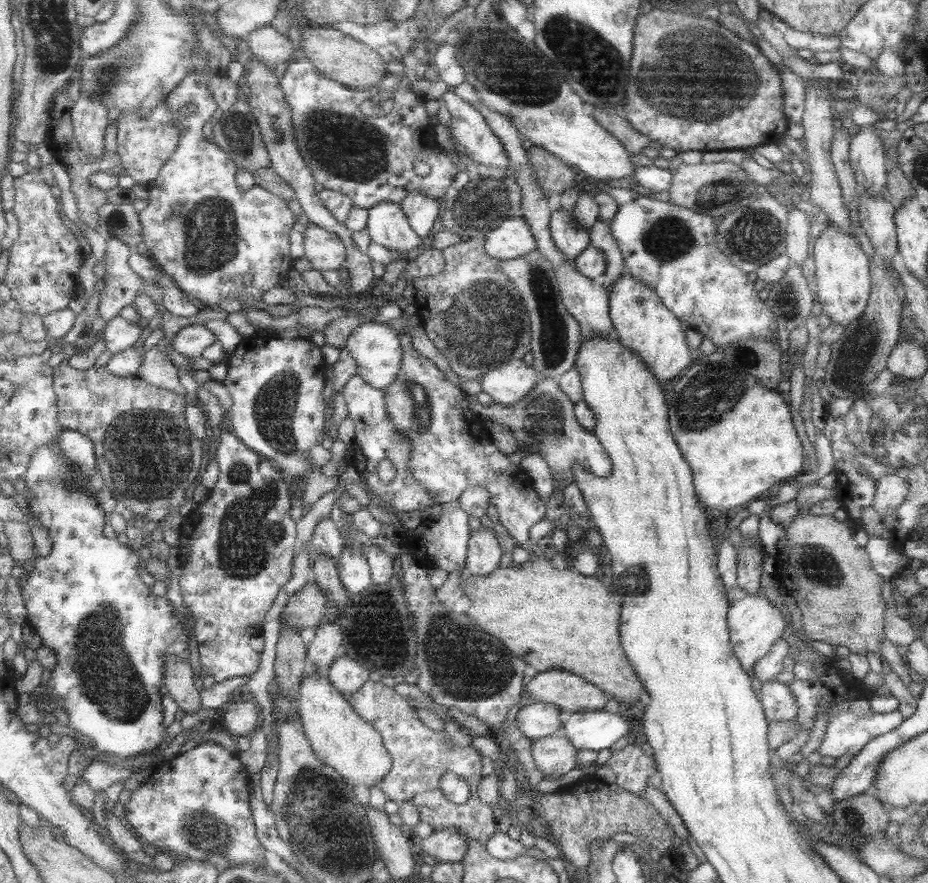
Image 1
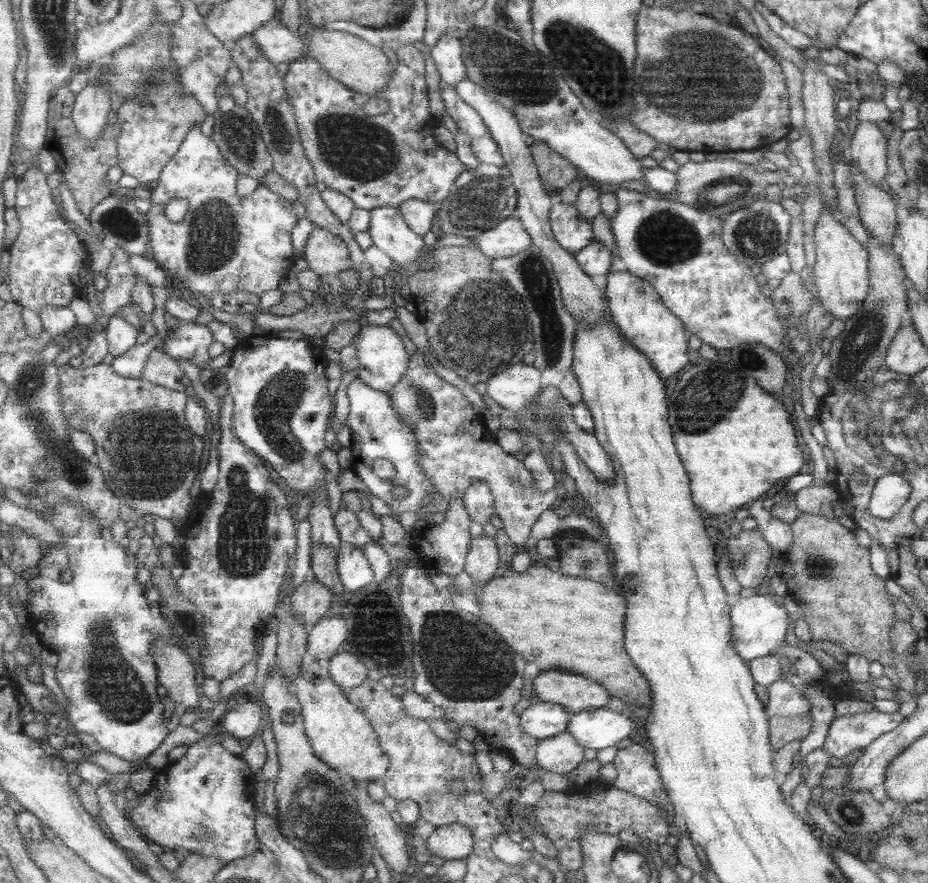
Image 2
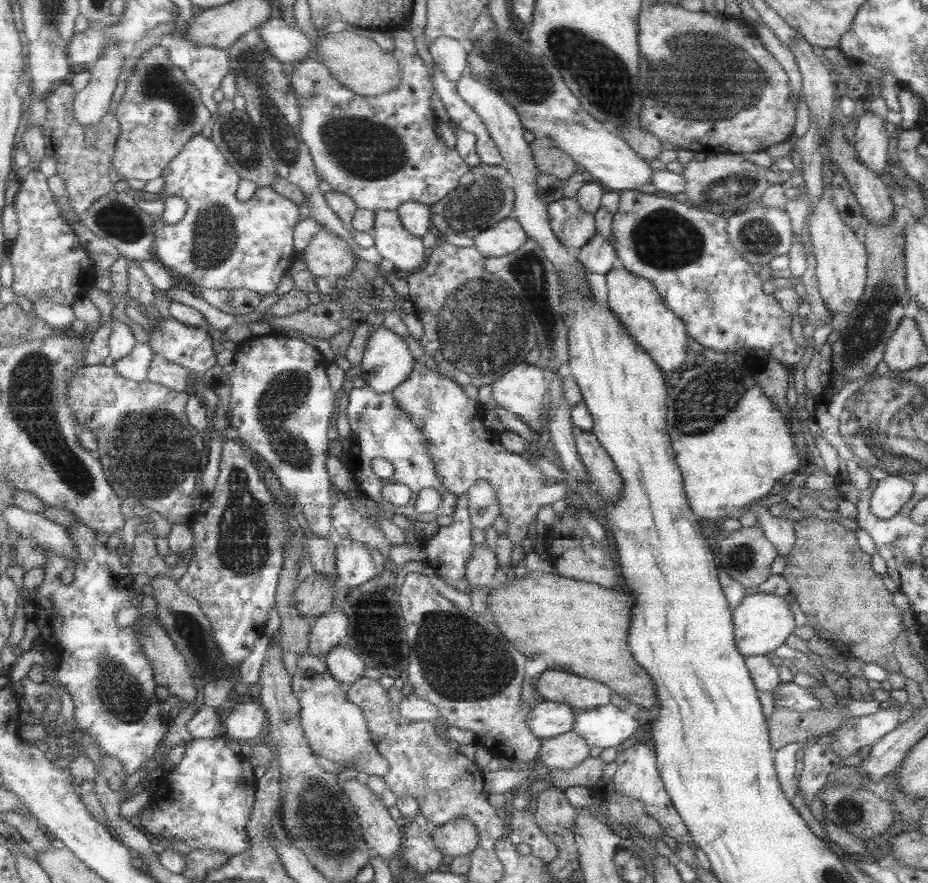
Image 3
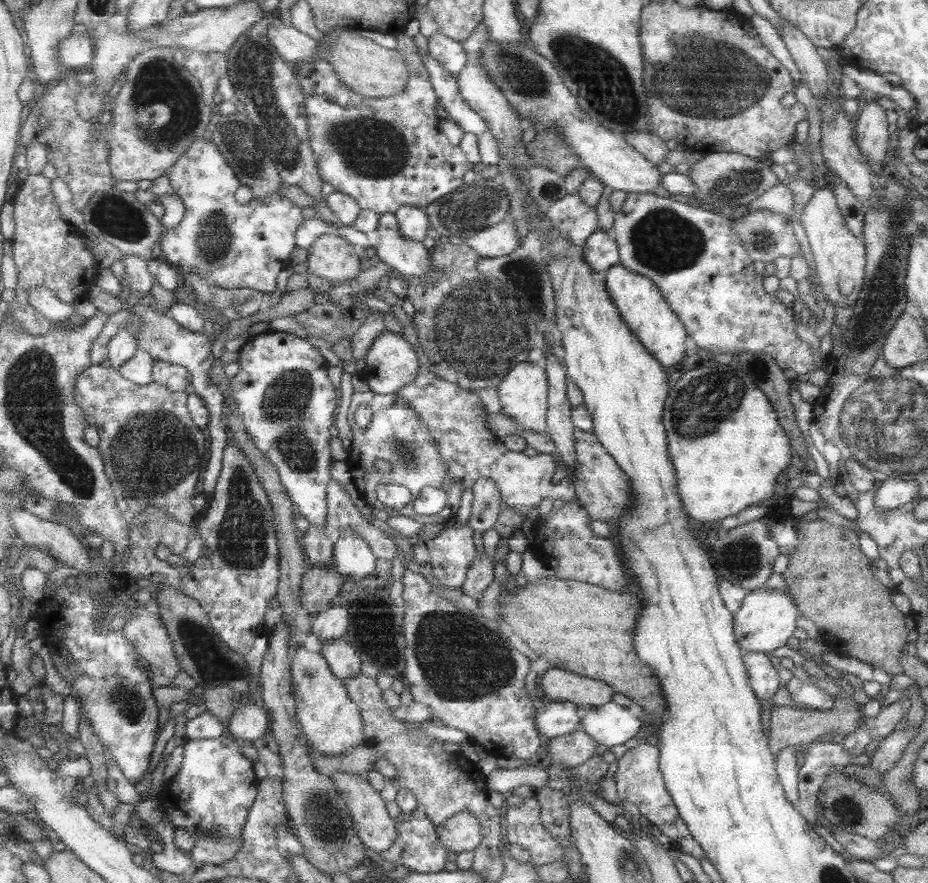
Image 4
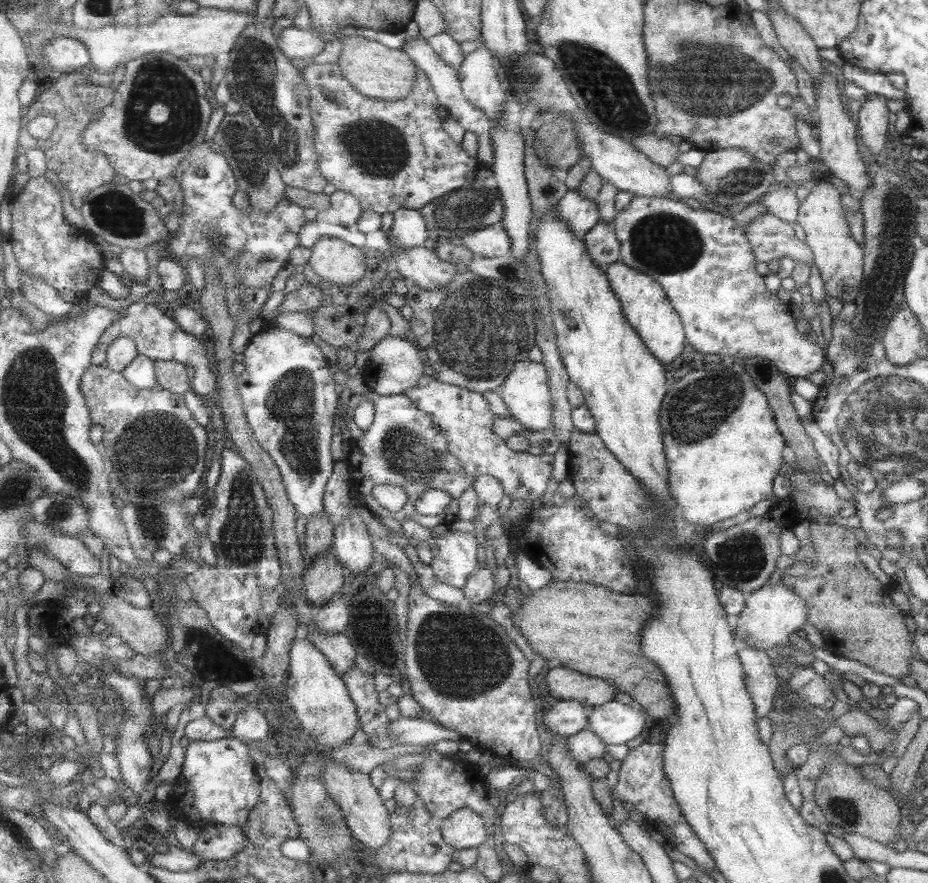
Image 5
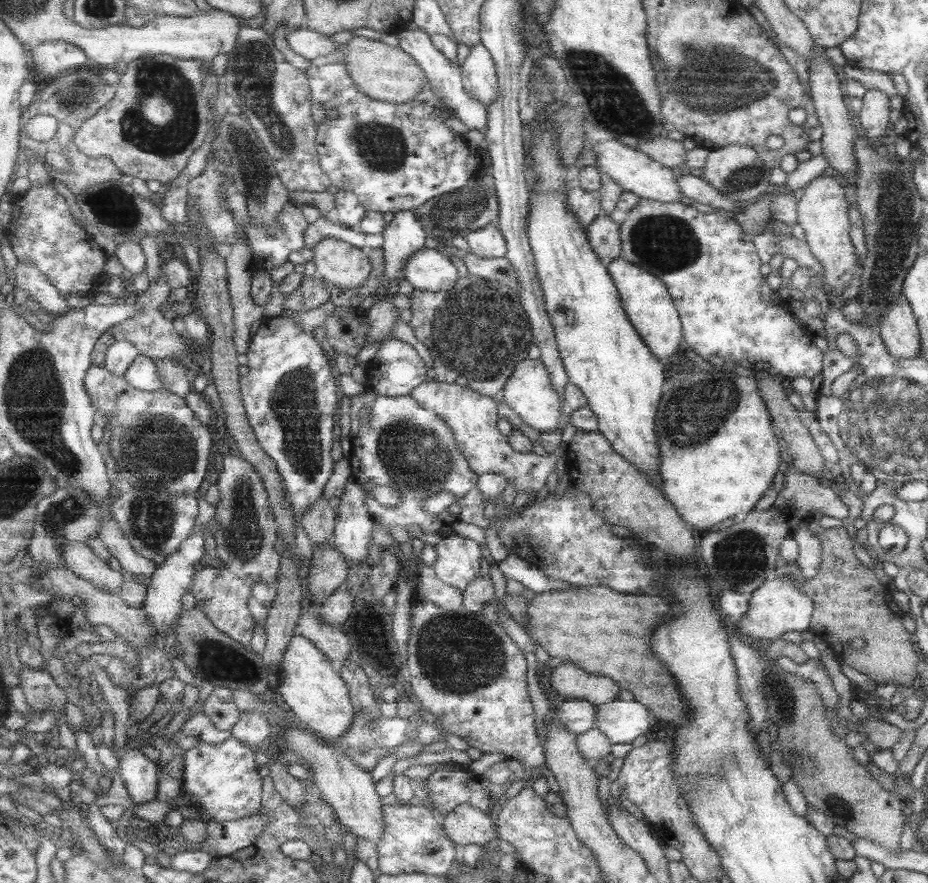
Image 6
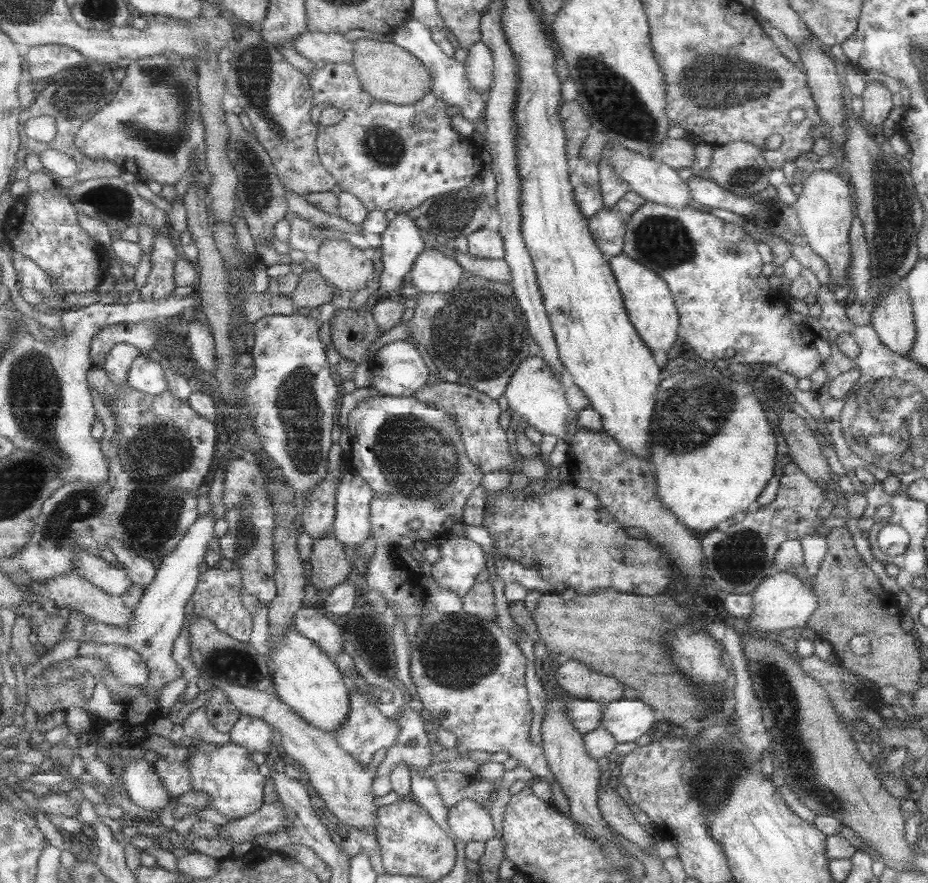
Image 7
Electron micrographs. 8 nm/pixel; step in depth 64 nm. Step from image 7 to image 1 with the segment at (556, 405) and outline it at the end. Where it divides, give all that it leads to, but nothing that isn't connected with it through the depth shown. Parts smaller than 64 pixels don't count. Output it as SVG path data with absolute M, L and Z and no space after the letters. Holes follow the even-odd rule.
M522 359L505 361L479 378L479 388L492 402L513 406L528 396L539 374Z

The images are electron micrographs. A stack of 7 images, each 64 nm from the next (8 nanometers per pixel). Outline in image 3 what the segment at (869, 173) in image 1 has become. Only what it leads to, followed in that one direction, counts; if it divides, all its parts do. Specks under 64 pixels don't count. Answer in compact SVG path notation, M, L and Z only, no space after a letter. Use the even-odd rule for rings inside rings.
M868 110L855 122L855 132L851 140L858 161L873 174L880 175L888 166L887 141L883 120L873 116Z

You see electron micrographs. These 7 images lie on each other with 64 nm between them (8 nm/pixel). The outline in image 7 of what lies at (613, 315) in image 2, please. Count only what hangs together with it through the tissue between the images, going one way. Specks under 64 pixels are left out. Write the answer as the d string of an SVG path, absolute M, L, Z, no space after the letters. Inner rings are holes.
M622 253L613 255L608 264L617 282L629 322L631 322L638 338L649 351L663 350L667 353L673 347L673 343L676 342L676 336L680 334L680 331L673 298L665 282L649 268L643 267L643 264L627 258Z

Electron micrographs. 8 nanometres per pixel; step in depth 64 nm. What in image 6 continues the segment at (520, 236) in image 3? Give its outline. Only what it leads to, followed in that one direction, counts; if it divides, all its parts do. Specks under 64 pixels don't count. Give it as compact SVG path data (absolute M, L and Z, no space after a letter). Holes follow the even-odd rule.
M485 225L470 232L465 239L469 252L478 258L502 258L505 254L505 241L497 225Z

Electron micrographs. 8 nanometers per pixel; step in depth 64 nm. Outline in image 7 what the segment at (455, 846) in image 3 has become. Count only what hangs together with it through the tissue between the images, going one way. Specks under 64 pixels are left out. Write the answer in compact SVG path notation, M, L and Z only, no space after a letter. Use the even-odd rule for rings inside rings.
M465 799L449 810L449 829L451 835L465 845L468 842L485 842L493 838L491 817L488 810Z

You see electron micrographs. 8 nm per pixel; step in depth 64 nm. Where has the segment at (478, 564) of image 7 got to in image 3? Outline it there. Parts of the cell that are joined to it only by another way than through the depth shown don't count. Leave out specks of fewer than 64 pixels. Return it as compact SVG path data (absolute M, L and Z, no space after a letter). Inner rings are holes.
M468 494L458 496L452 523L439 527L435 535L424 542L429 551L429 562L450 586L466 576L466 566L472 556L470 516Z

